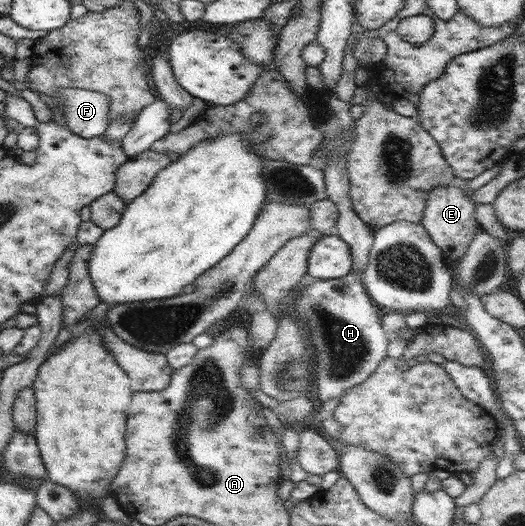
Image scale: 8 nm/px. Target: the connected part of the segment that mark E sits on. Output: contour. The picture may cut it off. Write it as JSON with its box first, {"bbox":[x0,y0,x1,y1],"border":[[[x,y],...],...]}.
{"bbox":[420,186,482,264],"border":[[[436,186],[428,192],[420,223],[451,264],[465,255],[474,236],[482,231],[474,216],[475,204],[470,196],[464,194],[464,187]]]}

